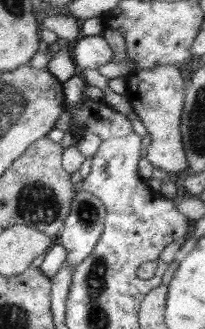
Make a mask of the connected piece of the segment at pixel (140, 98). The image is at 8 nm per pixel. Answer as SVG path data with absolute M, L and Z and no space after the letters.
M174 65L136 68L126 76L126 91L134 112L148 130L146 159L154 168L165 170L168 177L180 179L187 173L189 162L184 152L180 130L181 114L185 103L185 85L179 68Z

